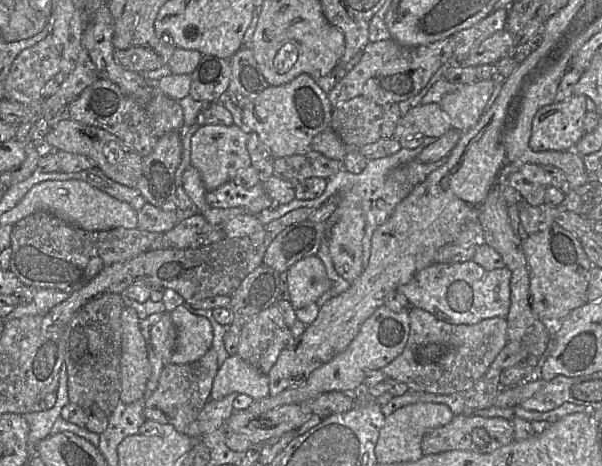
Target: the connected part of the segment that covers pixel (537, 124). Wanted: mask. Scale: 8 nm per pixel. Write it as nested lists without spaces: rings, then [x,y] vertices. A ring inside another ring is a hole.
[[[573,95],[541,108],[532,121],[529,146],[535,152],[573,150],[585,134],[586,96]]]

